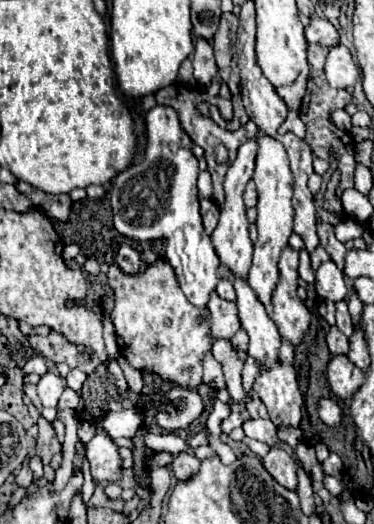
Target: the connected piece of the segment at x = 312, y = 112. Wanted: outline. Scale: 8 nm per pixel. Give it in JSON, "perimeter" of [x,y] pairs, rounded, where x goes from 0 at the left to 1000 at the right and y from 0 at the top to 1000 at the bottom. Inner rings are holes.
{"perimeter":[[[826,84],[821,92],[821,115],[826,115],[826,160],[821,160],[821,179],[816,179],[816,191],[805,195],[805,229],[816,233],[821,240],[821,260],[816,260],[816,271],[832,279],[837,294],[848,302],[864,302],[864,305],[880,305],[885,313],[896,313],[901,324],[912,324],[912,351],[901,359],[901,378],[917,374],[922,363],[944,359],[944,332],[949,332],[949,271],[939,263],[933,252],[922,248],[906,248],[890,233],[885,233],[885,214],[901,210],[901,206],[922,206],[933,195],[939,195],[939,179],[928,172],[901,172],[890,164],[880,164],[874,149],[869,149],[869,137],[864,137],[864,122],[869,122],[869,111],[874,111],[874,99],[880,92],[858,88],[858,84]],[[880,286],[896,286],[906,294],[906,309],[896,309],[880,294]]]}

